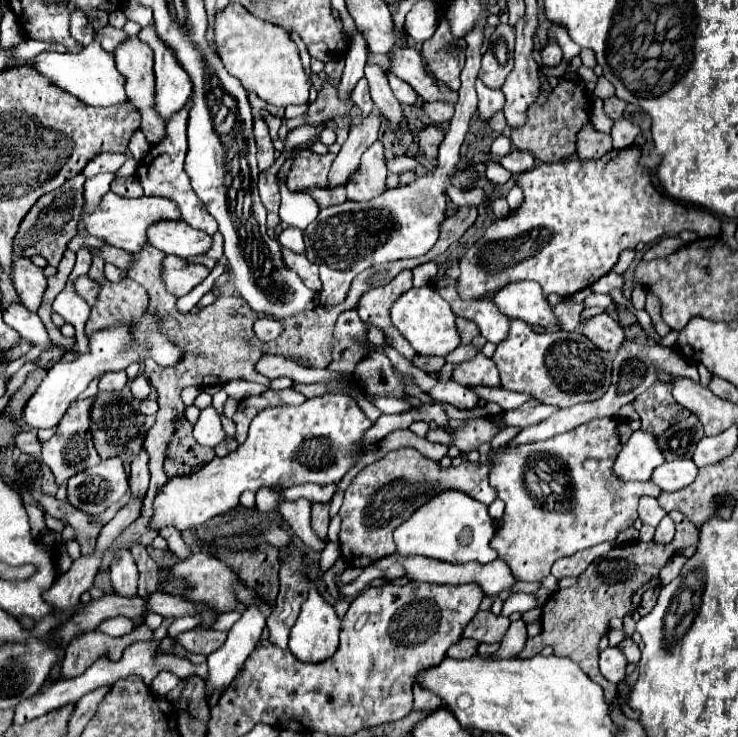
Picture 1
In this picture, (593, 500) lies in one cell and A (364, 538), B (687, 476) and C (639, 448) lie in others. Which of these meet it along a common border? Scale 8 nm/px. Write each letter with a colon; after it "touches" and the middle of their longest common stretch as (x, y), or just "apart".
A: touches (489, 481)
B: touches (657, 486)
C: touches (616, 476)

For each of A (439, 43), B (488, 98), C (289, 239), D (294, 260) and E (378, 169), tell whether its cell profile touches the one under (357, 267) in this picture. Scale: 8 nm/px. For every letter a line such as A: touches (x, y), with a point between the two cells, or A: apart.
A: touches (463, 65)
B: touches (476, 95)
C: touches (304, 242)
D: touches (318, 270)
E: touches (367, 200)

